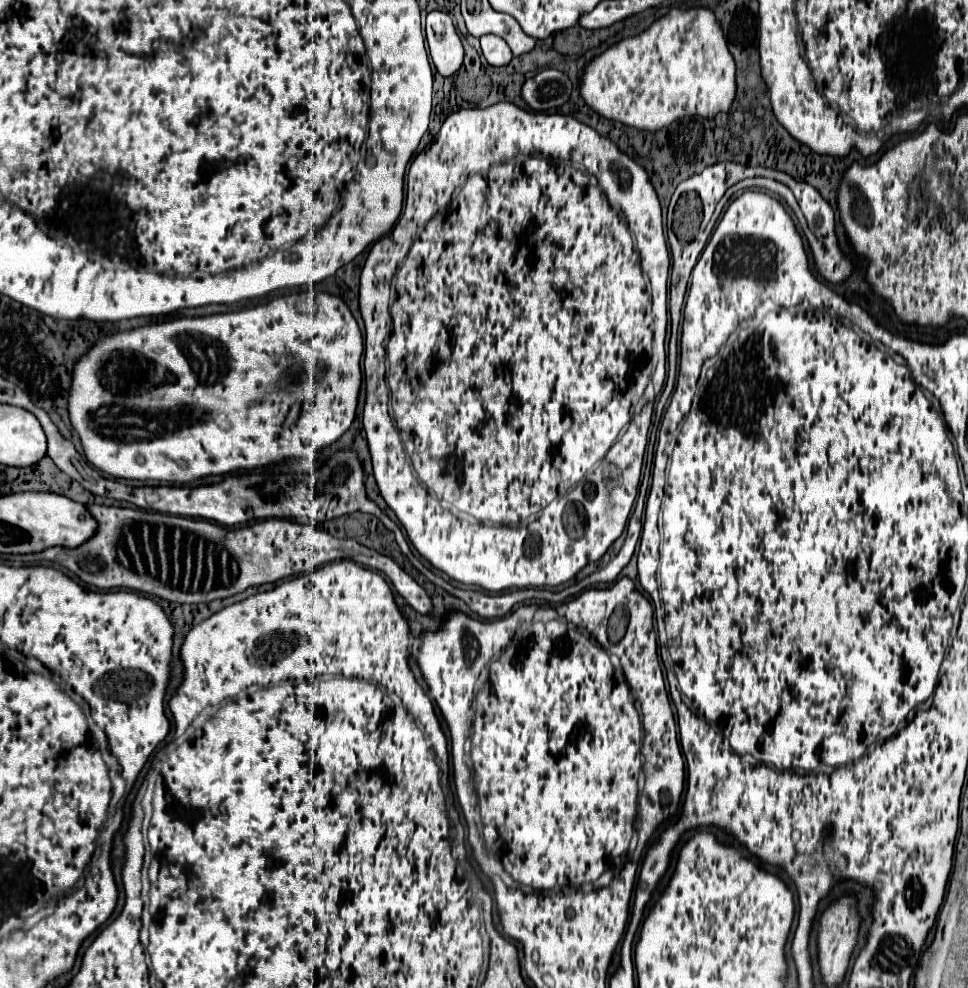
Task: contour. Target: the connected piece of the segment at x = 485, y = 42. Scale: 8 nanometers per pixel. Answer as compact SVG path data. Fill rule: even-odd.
M482 35L480 37L480 47L490 65L506 65L514 57L510 47L498 37L498 35Z

